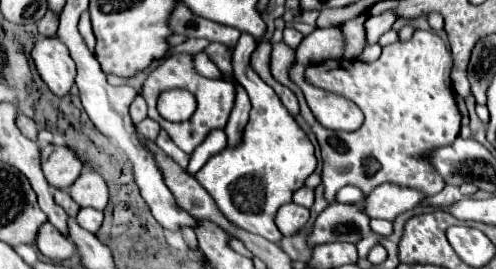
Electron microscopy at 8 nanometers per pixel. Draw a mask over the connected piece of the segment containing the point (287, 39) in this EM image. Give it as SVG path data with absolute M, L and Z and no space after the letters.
M285 27L283 31L283 43L289 45L291 49L297 49L297 45L303 41L303 35L299 31L295 31L293 27Z

